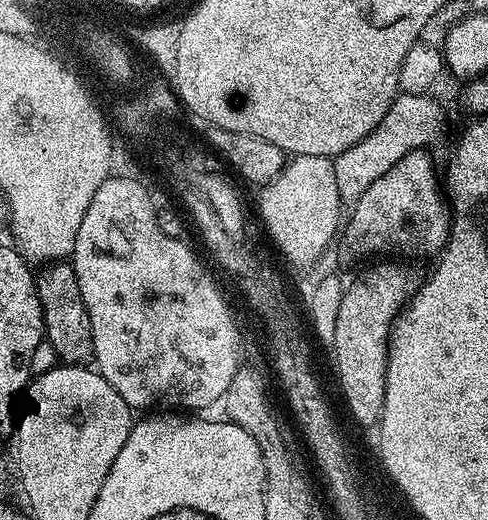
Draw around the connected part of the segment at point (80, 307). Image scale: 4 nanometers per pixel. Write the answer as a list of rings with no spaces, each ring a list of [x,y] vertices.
[[[51,262],[43,264],[37,269],[36,283],[38,297],[42,303],[42,317],[44,318],[44,340],[52,344],[57,359],[64,364],[86,366],[93,361],[94,347],[92,346],[92,322],[88,322],[88,309],[84,307],[84,298],[80,298],[80,286],[76,282],[76,270],[70,262]]]

